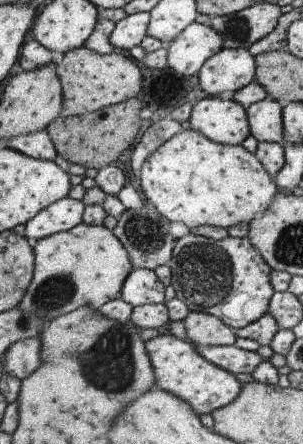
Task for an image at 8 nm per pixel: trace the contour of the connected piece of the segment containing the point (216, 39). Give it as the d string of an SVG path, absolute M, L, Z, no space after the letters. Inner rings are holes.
M191 23L186 29L183 29L174 41L166 45L166 61L168 67L175 70L177 74L185 77L196 78L201 67L213 56L222 50L222 36L211 27L201 23Z

